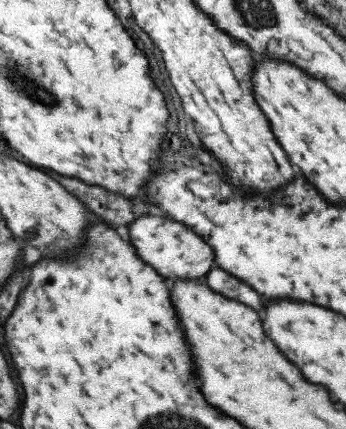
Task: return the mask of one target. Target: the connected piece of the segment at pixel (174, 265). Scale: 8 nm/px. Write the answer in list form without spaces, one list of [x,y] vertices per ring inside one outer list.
[[[139,217],[129,225],[129,239],[143,263],[153,267],[163,277],[175,279],[199,279],[203,277],[213,263],[213,252],[195,233],[189,231],[185,225],[175,223],[171,219],[158,217]]]

